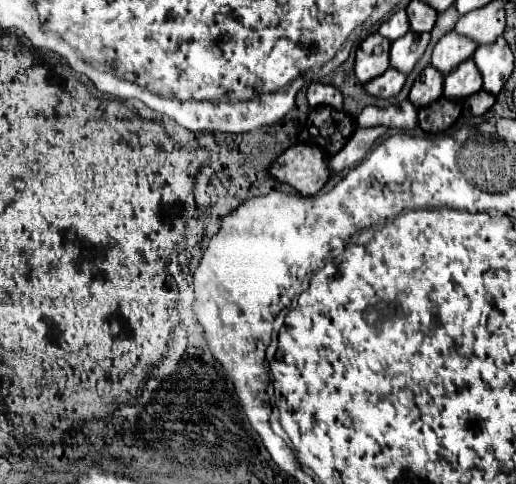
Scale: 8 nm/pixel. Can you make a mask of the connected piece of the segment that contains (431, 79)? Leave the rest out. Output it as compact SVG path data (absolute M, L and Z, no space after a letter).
M427 66L415 80L409 100L415 108L423 108L437 102L441 96L443 96L443 74L439 74L439 70L435 70L433 66Z

